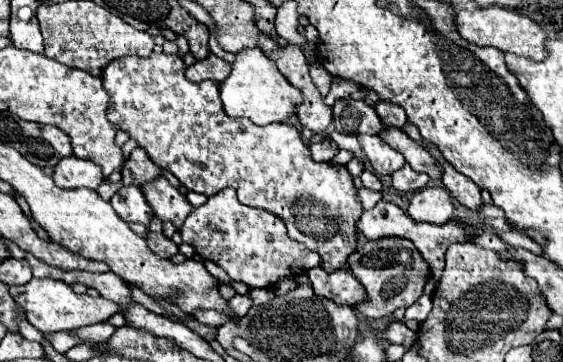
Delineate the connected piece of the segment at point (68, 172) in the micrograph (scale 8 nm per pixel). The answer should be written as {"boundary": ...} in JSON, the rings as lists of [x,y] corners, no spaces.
{"boundary":[[[69,157],[69,159],[61,159],[59,165],[55,167],[53,181],[57,187],[63,189],[81,189],[81,187],[97,189],[105,181],[105,175],[101,167],[95,165],[93,161]]]}

